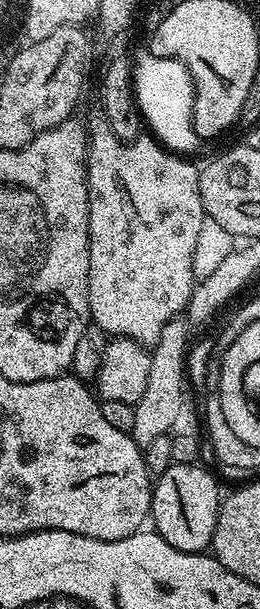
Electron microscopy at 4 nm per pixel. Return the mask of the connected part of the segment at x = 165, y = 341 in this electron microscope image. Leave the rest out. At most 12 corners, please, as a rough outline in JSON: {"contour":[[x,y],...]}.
{"contour":[[187,318],[164,326],[130,433],[141,449],[186,402]]}

